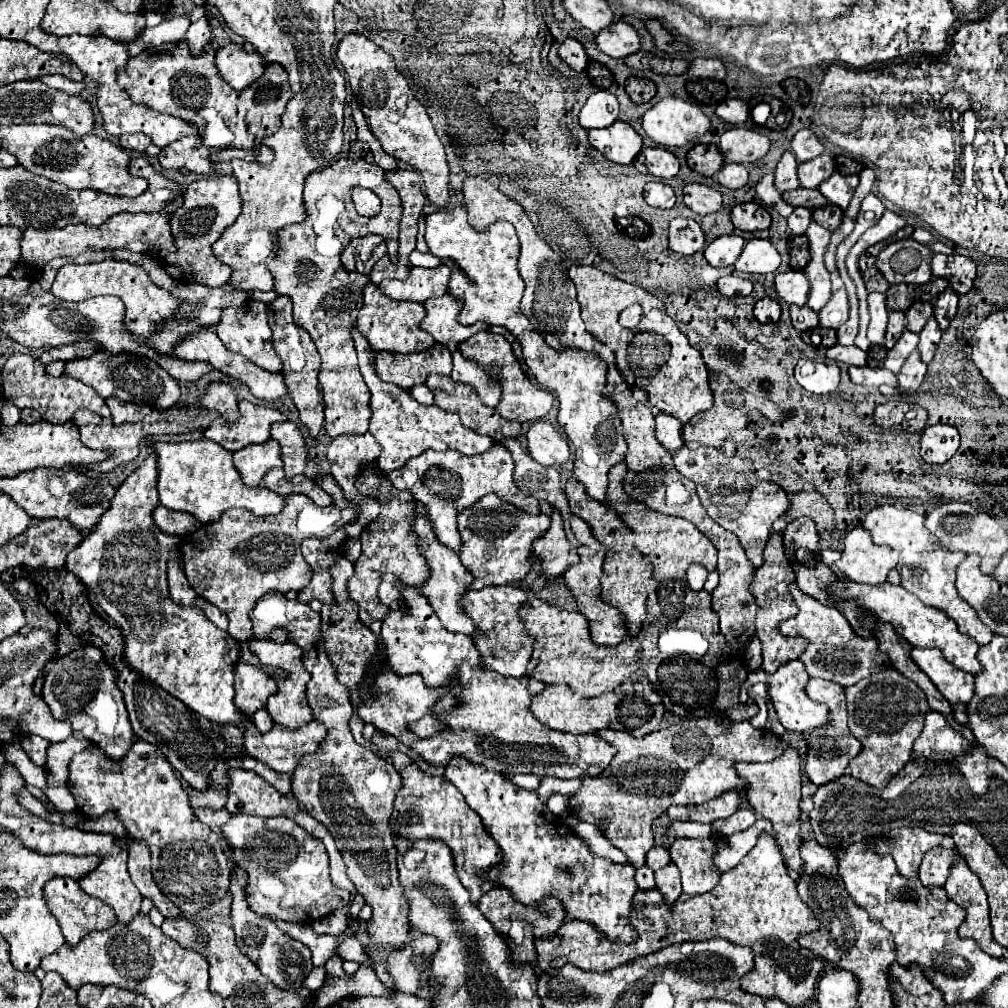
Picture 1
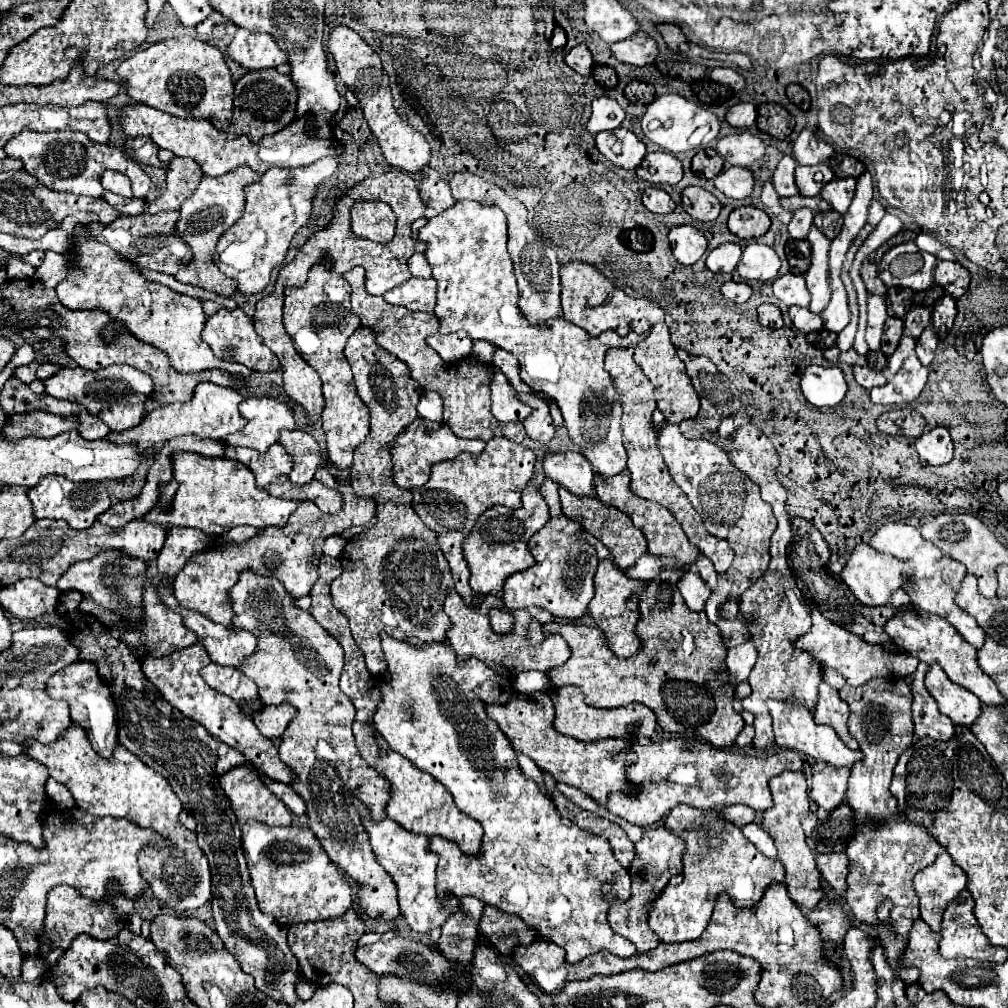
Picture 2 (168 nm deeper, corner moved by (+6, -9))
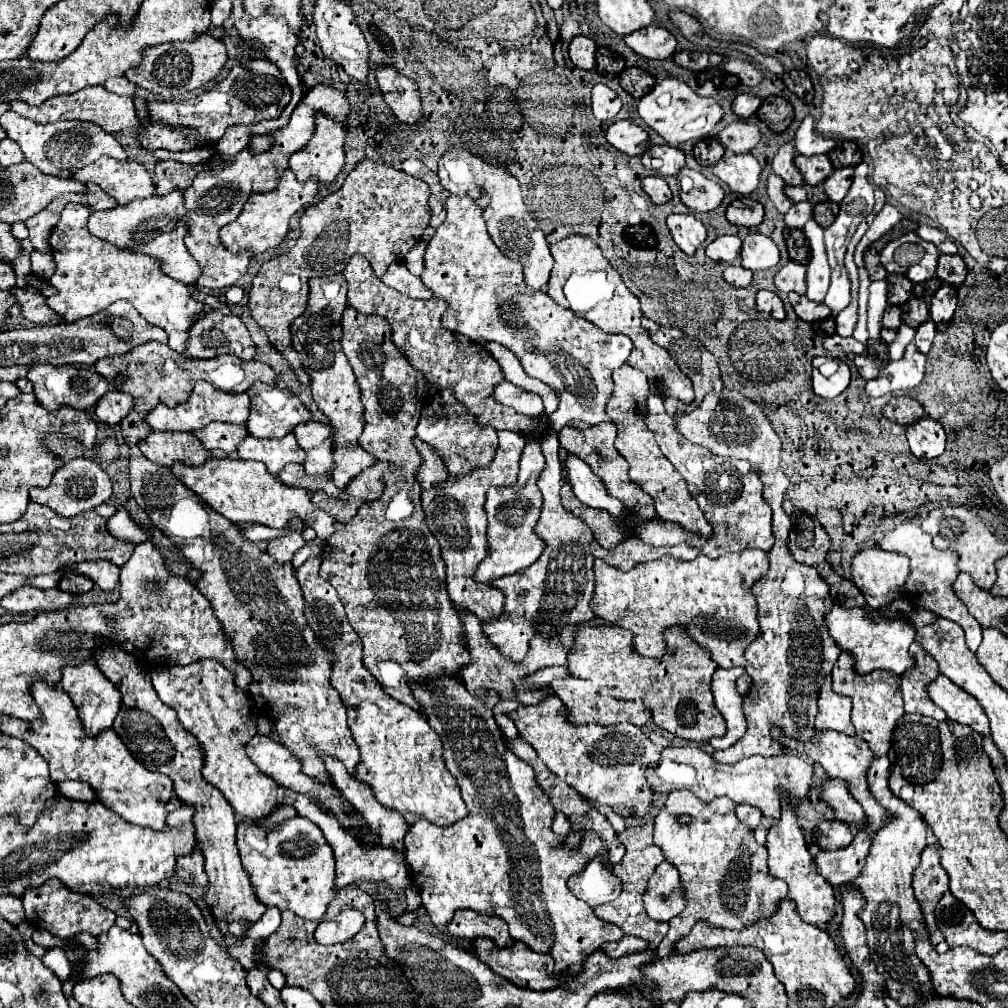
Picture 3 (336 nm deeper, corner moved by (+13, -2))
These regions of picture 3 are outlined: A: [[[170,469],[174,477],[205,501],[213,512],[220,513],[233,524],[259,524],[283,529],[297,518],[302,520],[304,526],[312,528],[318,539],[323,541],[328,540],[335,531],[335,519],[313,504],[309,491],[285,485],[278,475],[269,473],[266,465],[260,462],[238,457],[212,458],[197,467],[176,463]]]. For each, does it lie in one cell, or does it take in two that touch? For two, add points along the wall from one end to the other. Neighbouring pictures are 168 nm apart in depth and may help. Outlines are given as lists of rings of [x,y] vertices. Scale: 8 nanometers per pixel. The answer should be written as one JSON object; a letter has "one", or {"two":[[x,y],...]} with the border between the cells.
{"A":"one"}

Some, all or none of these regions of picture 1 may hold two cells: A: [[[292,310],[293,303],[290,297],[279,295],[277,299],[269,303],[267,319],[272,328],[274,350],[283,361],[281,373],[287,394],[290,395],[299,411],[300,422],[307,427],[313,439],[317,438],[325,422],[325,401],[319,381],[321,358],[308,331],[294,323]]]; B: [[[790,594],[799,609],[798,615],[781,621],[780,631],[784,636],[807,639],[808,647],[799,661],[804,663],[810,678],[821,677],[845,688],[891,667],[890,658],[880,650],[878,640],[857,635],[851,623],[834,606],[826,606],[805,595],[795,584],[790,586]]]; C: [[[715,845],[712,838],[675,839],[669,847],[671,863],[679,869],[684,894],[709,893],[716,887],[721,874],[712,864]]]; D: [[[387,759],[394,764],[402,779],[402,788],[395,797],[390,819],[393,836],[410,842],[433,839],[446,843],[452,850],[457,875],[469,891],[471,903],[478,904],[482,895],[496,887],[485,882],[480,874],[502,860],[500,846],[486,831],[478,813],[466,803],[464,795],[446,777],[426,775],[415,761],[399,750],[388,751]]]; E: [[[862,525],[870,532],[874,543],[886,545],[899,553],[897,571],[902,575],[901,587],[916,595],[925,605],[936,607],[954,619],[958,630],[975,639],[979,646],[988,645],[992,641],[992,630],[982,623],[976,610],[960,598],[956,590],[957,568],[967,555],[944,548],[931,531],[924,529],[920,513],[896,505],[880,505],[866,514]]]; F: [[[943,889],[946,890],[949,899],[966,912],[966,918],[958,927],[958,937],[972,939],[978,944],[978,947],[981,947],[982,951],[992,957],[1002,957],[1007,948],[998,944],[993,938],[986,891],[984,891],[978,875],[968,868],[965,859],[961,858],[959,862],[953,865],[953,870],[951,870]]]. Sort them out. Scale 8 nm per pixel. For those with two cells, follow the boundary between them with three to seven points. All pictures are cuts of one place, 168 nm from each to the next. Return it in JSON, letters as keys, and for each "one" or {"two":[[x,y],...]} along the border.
{"A":"one","B":"one","C":"one","D":"one","E":"one","F":"one"}

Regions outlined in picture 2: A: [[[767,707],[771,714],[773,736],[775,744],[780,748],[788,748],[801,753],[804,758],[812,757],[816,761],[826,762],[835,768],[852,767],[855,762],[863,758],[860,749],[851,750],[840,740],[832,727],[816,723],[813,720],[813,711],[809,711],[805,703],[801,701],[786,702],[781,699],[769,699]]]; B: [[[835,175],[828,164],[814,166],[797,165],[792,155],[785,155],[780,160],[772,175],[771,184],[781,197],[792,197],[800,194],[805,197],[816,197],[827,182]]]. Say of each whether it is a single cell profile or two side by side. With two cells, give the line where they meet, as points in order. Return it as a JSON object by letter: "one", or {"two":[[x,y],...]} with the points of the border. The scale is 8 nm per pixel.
{"A":"one","B":{"two":[[797,165],[794,168],[794,182],[799,193]]}}

